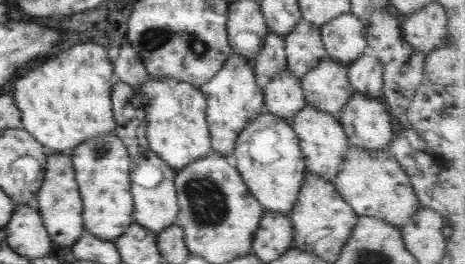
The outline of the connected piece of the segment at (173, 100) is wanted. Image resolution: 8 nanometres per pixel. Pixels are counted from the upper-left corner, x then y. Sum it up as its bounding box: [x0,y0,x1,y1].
[138,76,211,172]

